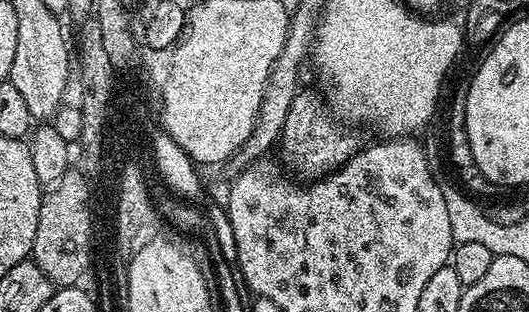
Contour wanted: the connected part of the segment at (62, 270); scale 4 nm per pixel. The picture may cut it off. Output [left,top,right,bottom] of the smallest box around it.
[31,173,93,288]

